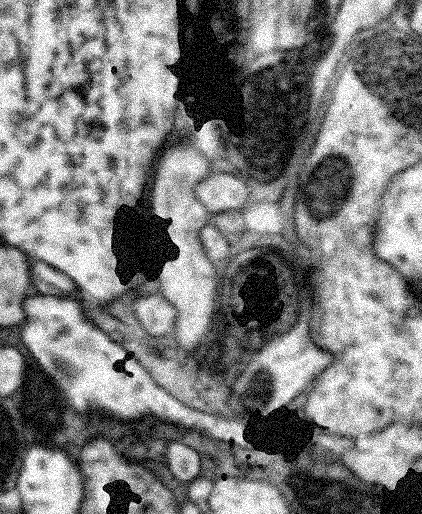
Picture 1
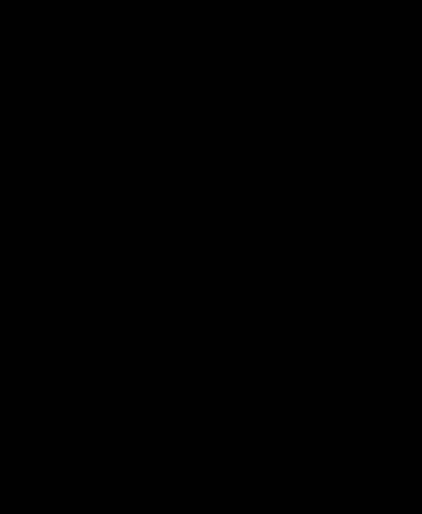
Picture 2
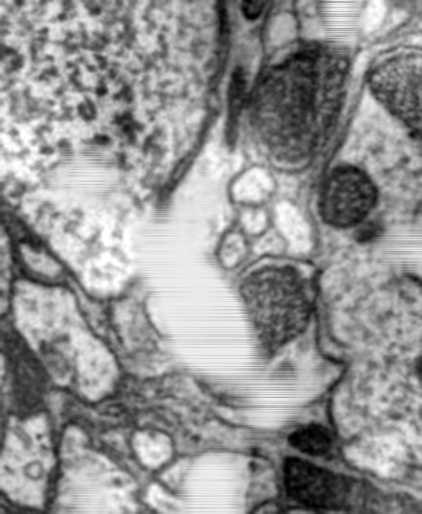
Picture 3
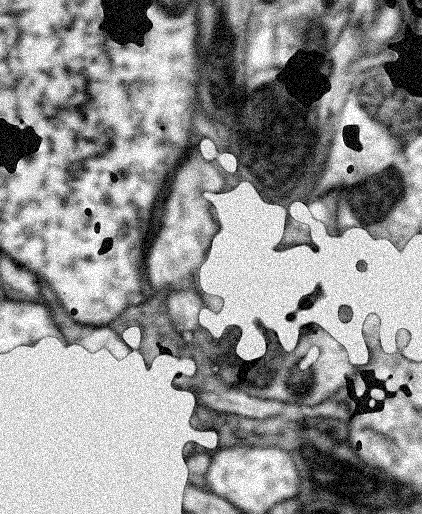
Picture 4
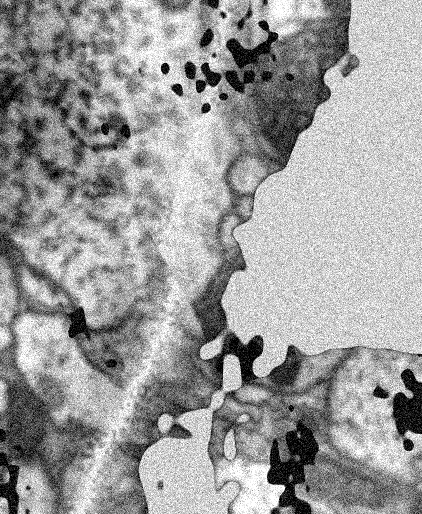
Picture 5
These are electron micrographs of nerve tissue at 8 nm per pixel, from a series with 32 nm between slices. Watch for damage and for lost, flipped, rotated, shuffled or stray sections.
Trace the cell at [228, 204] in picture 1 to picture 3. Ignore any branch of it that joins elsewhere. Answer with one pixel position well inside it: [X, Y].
[255, 186]

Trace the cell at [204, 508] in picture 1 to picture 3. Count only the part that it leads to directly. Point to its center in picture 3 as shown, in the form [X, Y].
[172, 476]

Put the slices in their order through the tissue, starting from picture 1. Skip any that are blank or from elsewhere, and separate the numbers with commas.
1, 4, 5, 3

